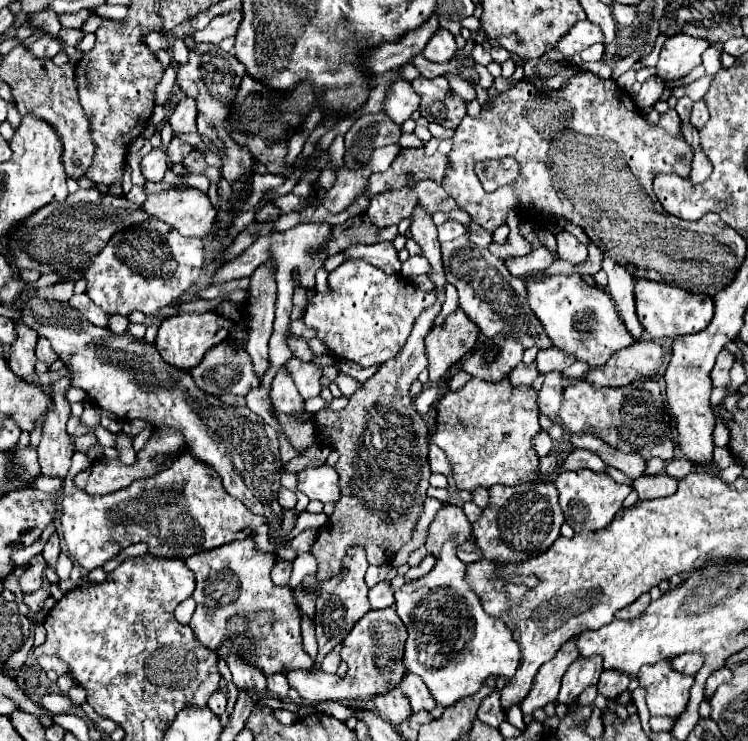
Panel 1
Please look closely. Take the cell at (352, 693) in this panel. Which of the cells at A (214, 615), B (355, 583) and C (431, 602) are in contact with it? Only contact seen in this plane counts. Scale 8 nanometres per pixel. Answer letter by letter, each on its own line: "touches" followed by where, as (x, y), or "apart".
A: touches (297, 669)
B: touches (355, 623)
C: touches (406, 638)

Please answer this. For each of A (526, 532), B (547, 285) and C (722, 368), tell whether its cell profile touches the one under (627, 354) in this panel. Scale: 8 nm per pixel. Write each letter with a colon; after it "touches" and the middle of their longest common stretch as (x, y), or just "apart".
A: apart
B: touches (612, 355)
C: apart

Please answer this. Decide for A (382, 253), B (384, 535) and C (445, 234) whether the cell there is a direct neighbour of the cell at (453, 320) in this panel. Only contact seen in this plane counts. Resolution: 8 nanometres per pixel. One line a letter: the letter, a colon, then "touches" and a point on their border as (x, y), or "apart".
A: apart
B: touches (424, 346)
C: apart

